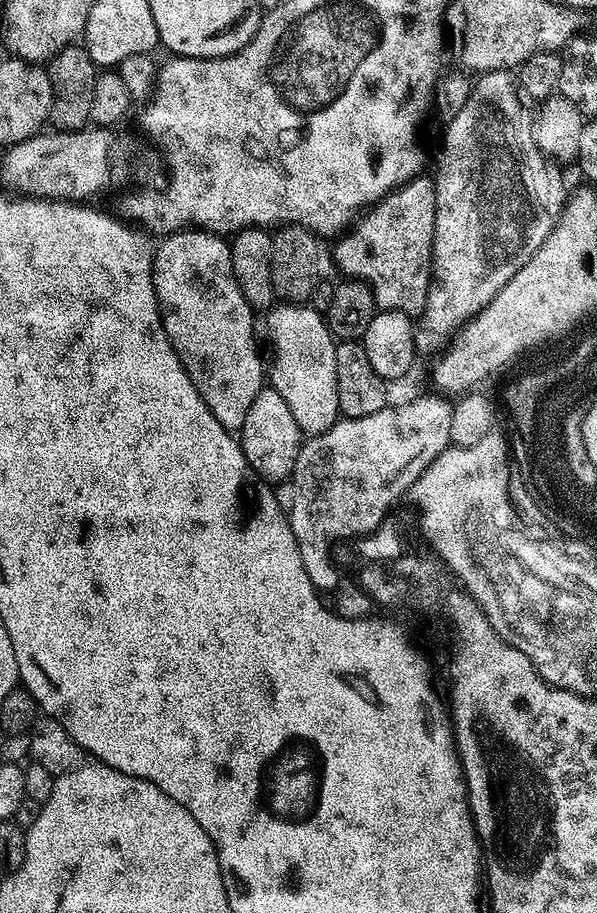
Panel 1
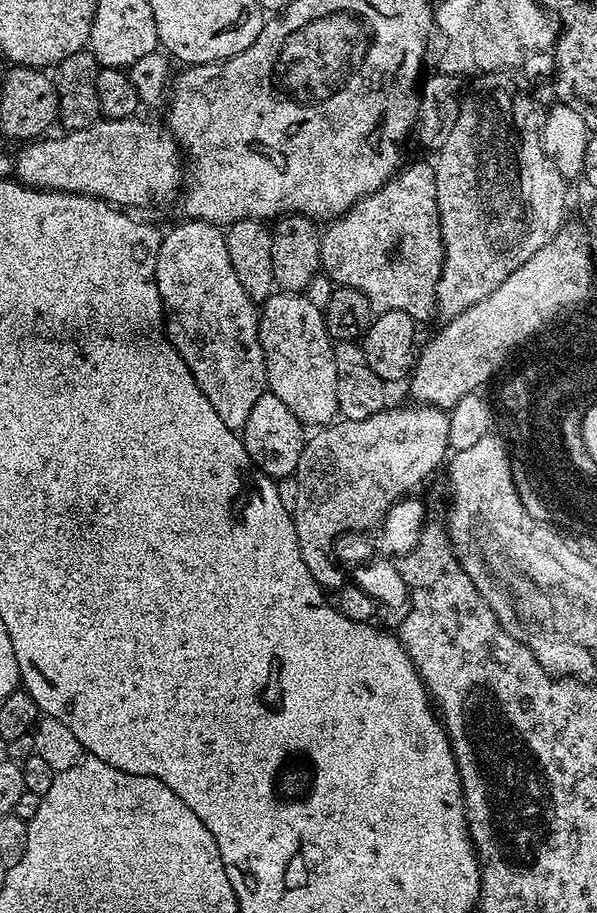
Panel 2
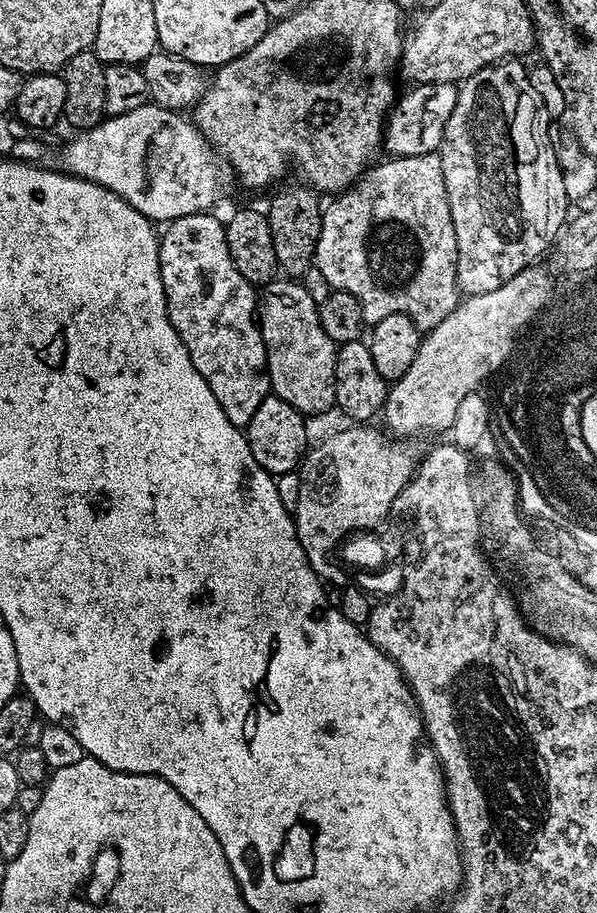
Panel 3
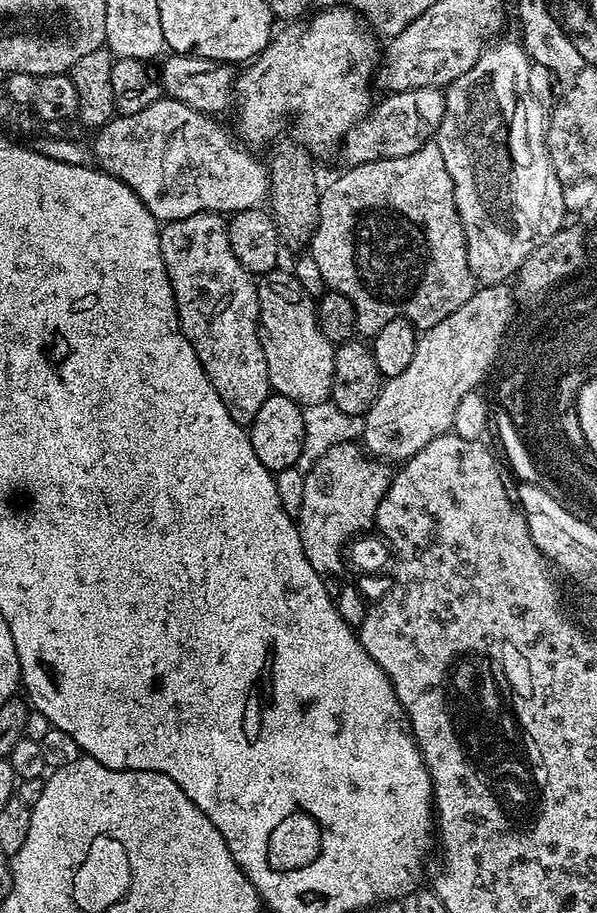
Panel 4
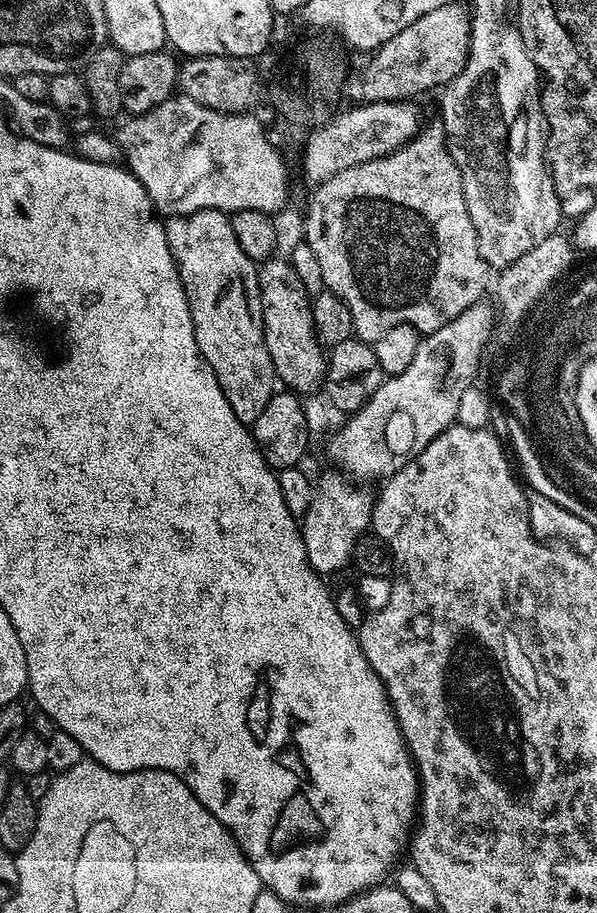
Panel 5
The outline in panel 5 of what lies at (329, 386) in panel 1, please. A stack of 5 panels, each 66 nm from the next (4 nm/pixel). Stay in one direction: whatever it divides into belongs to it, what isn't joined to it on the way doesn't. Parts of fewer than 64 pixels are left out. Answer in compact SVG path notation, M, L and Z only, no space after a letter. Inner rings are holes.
M273 258L259 265L256 277L262 302L262 322L266 350L274 362L279 383L297 394L308 394L321 387L326 352L312 321L312 300L288 258Z

